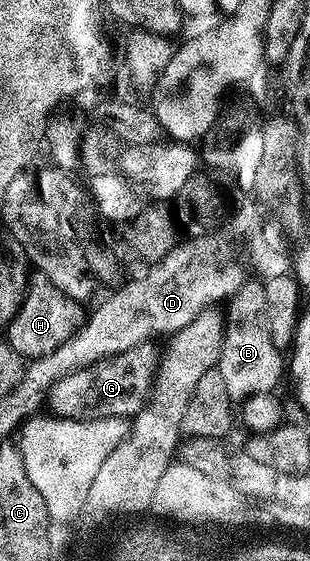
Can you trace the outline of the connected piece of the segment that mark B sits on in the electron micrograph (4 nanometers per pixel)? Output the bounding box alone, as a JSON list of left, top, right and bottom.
[216,281,285,403]

